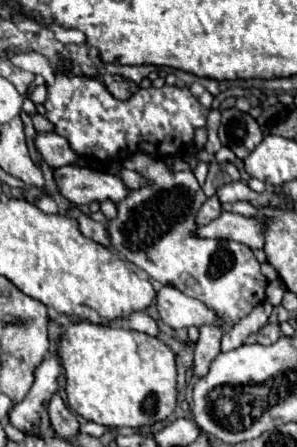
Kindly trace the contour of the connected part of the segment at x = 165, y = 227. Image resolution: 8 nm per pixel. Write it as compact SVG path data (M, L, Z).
M143 152L129 156L125 164L147 178L149 186L131 190L131 194L117 204L117 218L107 222L111 244L127 256L131 264L145 270L151 280L175 286L217 314L221 324L199 328L201 336L195 344L193 370L201 378L209 370L211 360L221 352L221 336L265 300L267 278L261 274L259 262L249 246L235 240L201 240L195 236L195 214L207 196L191 170L171 172L161 160Z

